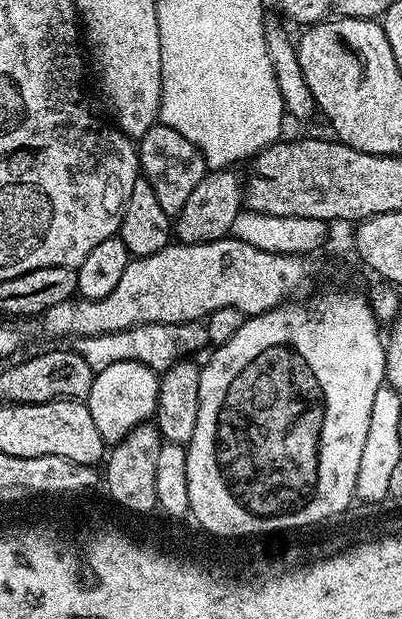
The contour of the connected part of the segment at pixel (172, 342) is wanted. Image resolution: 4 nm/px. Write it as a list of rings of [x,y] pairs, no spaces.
[[[176,322],[175,324],[143,324],[132,326],[119,332],[87,336],[76,339],[75,349],[94,372],[107,368],[116,362],[138,362],[150,366],[152,370],[164,372],[168,366],[178,361],[179,357],[191,350],[201,350],[210,345],[209,337],[201,322]]]

